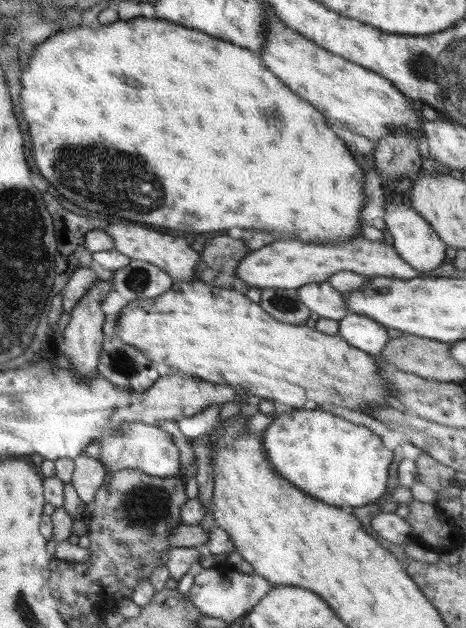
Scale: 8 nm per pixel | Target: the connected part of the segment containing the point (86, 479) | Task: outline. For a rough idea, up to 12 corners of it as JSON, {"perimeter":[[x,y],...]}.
{"perimeter":[[86,453],[74,459],[70,484],[91,503],[105,467]]}

